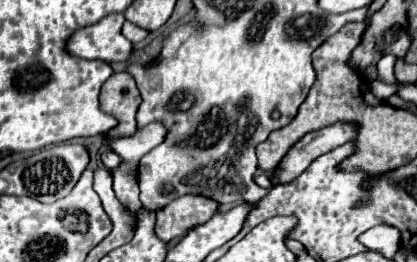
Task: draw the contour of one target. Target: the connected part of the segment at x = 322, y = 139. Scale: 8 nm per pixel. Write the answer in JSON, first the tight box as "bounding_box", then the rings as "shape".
{"bounding_box":[272,122,358,184],"shape":[[[336,122],[306,134],[304,140],[300,140],[282,158],[278,170],[272,174],[272,180],[278,184],[294,180],[296,176],[300,176],[300,172],[304,172],[304,168],[308,168],[312,160],[316,160],[324,152],[330,152],[332,148],[338,148],[340,144],[346,144],[348,140],[354,140],[356,134],[358,134],[358,128],[352,122]]]}

